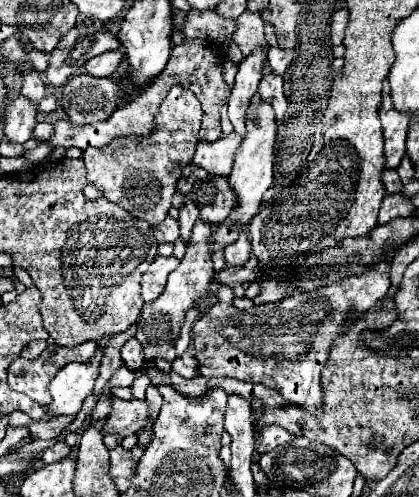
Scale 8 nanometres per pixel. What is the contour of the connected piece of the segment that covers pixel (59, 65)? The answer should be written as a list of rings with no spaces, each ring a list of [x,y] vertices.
[[[95,25],[73,27],[51,51],[49,67],[43,71],[47,85],[61,87],[69,77],[83,73],[85,63],[103,51],[119,49],[119,39],[115,33],[103,29],[97,31]]]

